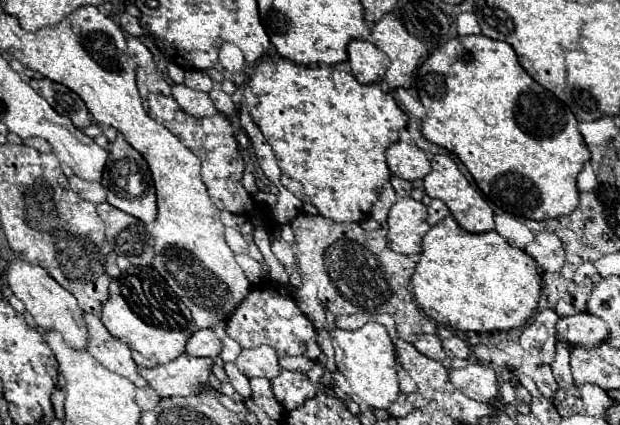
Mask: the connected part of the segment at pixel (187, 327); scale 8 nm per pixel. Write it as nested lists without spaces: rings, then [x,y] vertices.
[[[133,265],[111,279],[107,301],[99,311],[99,319],[113,337],[133,349],[133,361],[141,367],[169,363],[185,351],[185,343],[193,333],[189,307],[167,291],[163,277],[151,265]]]

